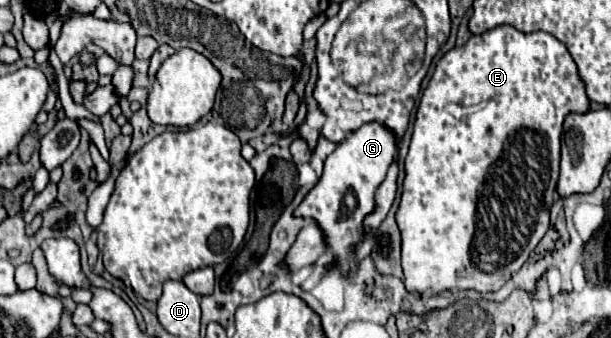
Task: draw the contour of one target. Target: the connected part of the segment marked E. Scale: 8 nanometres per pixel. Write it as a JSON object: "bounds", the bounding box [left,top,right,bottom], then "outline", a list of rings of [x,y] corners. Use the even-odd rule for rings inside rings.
{"bounds":[397,25,589,295],"outline":[[[511,25],[495,27],[483,35],[473,35],[465,45],[453,47],[449,53],[445,53],[437,67],[433,77],[429,79],[429,85],[425,87],[421,95],[421,103],[415,115],[413,125],[413,139],[409,145],[409,153],[405,159],[405,181],[403,181],[403,195],[397,209],[397,225],[401,229],[401,257],[403,257],[403,273],[405,273],[405,289],[409,293],[433,293],[441,295],[443,291],[463,291],[463,289],[475,289],[475,291],[497,291],[501,285],[505,285],[511,275],[515,275],[523,263],[527,261],[529,253],[535,249],[539,239],[549,229],[549,209],[559,199],[555,187],[559,177],[559,141],[561,141],[561,129],[563,119],[569,113],[585,113],[589,109],[587,95],[583,89],[583,81],[579,77],[577,65],[567,51],[567,47],[557,41],[551,33],[535,31],[535,33],[523,33],[517,31]],[[449,103],[457,103],[463,107],[475,107],[477,111],[465,111],[461,115],[455,115],[453,111],[445,111]]]}

